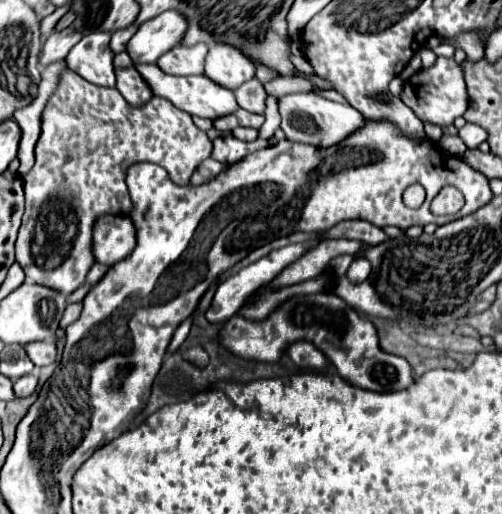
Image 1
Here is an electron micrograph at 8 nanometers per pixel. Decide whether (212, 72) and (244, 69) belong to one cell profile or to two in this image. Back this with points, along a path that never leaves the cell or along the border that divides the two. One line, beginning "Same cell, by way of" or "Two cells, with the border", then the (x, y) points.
Same cell, by way of (228, 66)

